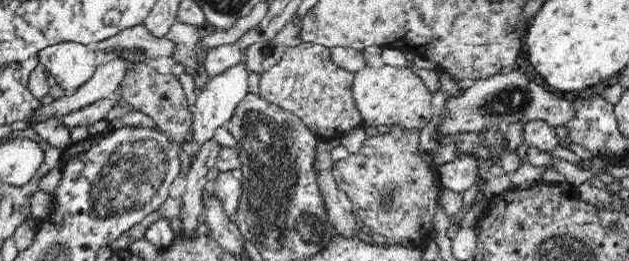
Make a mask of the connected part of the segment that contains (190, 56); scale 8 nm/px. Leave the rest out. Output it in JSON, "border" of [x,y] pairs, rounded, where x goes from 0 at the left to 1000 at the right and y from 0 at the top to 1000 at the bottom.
{"border":[[[281,88],[267,126],[266,146],[277,161],[280,192],[272,215],[280,245],[289,245],[293,261],[315,268],[324,249],[323,199],[318,188],[318,153],[326,115],[316,103]]]}

